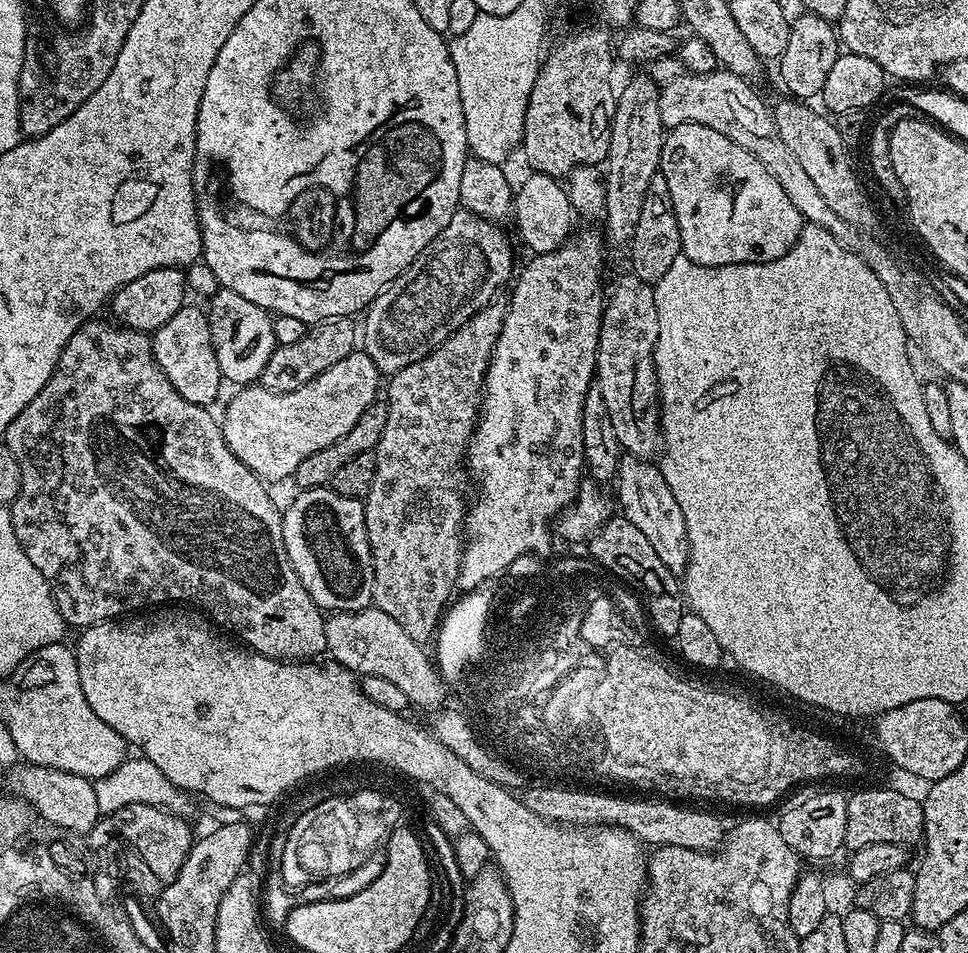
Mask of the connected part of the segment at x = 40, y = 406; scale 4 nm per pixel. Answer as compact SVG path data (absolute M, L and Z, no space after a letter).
M100 318L89 320L73 334L70 342L66 342L58 358L58 366L54 366L54 374L48 379L46 386L42 386L42 390L38 390L38 394L25 406L22 414L18 414L14 422L10 422L2 437L10 454L18 458L18 470L22 470L22 486L18 490L18 498L10 505L14 534L26 558L30 558L30 562L34 562L34 567L38 569L38 574L46 578L58 606L58 614L62 614L65 625L72 627L73 624L76 630L101 624L104 620L115 620L149 606L179 602L199 610L225 633L233 632L228 634L243 642L251 651L261 652L272 660L311 661L326 649L325 613L310 598L310 594L306 594L306 586L298 582L298 574L294 574L294 566L286 554L282 538L282 512L279 507L276 509L271 494L264 489L267 488L265 481L254 475L242 462L238 462L238 458L234 458L230 446L226 446L217 417L215 420L208 412L211 411L205 405L186 402L186 398L182 398L182 394L174 390L170 378L166 378L154 358L149 333L125 328L115 322L103 324Z

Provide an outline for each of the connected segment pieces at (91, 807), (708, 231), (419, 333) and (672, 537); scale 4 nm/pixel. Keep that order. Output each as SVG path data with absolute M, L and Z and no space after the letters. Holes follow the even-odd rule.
M27 762L11 769L15 795L33 809L37 817L49 820L49 825L71 829L79 834L88 833L97 827L102 814L98 810L98 796L95 783L78 774L54 770ZM96 819L97 824L96 824ZM96 824L96 825L95 825Z
M683 124L665 135L660 155L659 175L666 178L666 190L670 190L670 202L674 218L678 220L680 250L690 262L707 268L727 264L765 264L782 258L796 245L806 223L794 210L794 202L786 198L786 190L766 170L754 154L742 150L726 134L710 130L701 124Z
M458 210L436 235L434 242L430 242L430 246L426 246L426 250L414 258L412 265L372 299L362 316L362 350L380 373L391 374L410 366L410 362L418 362L433 352L454 330L461 328L478 310L499 297L496 295L500 287L504 283L507 285L514 276L512 244L500 228L503 227L499 223Z
M621 455L614 487L614 496L624 519L634 522L634 526L642 530L650 546L654 546L654 554L662 558L666 570L682 574L688 565L686 518L682 518L682 506L678 506L674 494L670 494L670 486L666 486L666 478L659 467L648 458Z

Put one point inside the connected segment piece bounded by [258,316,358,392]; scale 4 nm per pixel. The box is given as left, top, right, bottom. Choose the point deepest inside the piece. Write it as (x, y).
(331, 340)

